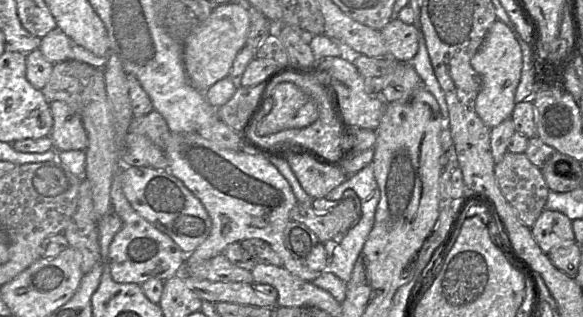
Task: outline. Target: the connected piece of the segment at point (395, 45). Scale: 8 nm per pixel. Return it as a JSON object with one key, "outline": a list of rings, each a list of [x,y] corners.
{"outline":[[[399,19],[380,30],[388,55],[399,62],[411,62],[418,53],[420,30]]]}

